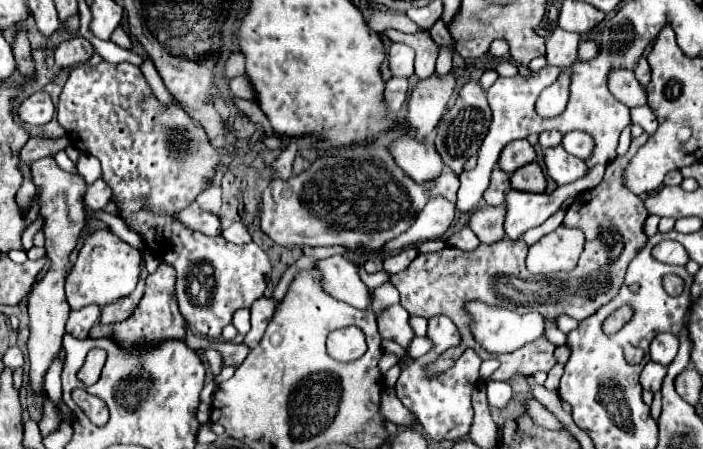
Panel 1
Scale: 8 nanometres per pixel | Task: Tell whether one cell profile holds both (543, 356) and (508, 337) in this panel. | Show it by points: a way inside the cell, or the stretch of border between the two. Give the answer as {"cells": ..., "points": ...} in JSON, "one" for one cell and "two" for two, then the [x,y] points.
{"cells":"two","points":[[478,345],[481,345],[482,349],[487,350],[487,352],[504,354],[514,352],[526,346],[529,342],[536,341],[538,337],[543,336]]}

